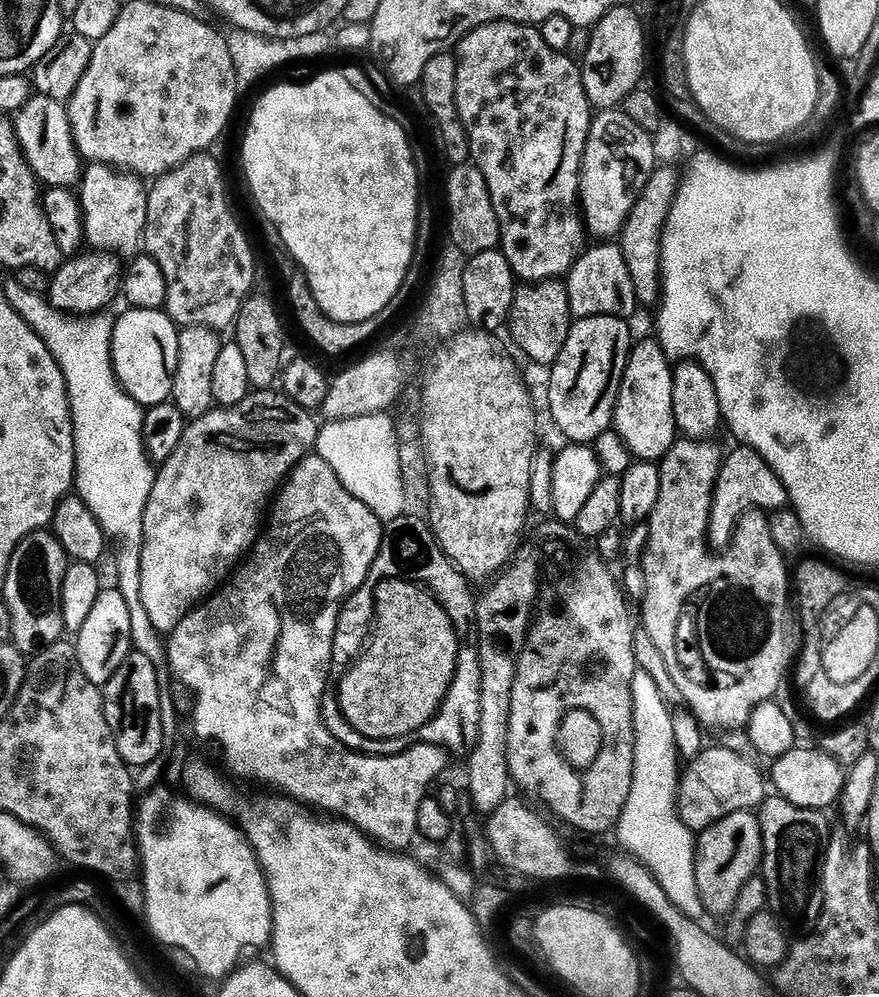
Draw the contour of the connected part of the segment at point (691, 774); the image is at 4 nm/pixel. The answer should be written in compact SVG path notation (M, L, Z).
M708 746L696 760L687 765L688 769L686 767L683 769L682 775L679 777L678 813L681 822L689 831L695 834L705 832L707 828L714 826L714 822L718 822L730 814L751 812L759 809L765 803L765 777L764 780L760 777L759 770L751 764L750 760L747 755L736 753L734 750L724 749L721 746L714 746L714 748Z

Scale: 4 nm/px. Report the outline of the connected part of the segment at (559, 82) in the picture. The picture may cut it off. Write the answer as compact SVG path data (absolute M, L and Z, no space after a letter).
M509 20L490 22L481 28L475 28L470 34L456 45L454 57L457 68L456 102L457 112L464 124L465 134L468 136L471 163L486 178L486 186L490 190L490 198L494 202L494 210L500 227L500 243L504 257L510 262L512 275L517 281L528 284L540 284L543 280L554 280L567 277L569 270L576 262L578 249L581 247L580 239L586 236L586 228L579 219L564 220L575 209L580 195L580 167L584 161L586 142L590 134L590 126L594 119L594 109L586 98L586 90L582 86L582 74L580 64L572 61L570 55L556 52L543 41L543 35L539 27L527 24L515 24Z

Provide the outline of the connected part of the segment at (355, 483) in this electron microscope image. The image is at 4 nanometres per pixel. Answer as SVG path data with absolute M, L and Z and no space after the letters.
M375 414L372 422L340 420L325 423L320 428L315 451L331 466L350 494L366 505L382 524L392 523L405 515L406 486L402 474L404 456L399 448L391 415Z

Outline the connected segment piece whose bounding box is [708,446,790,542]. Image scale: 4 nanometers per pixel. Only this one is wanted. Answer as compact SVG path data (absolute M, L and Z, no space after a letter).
M736 446L732 453L723 457L716 489L712 495L712 517L708 523L709 537L714 541L727 542L732 539L736 523L745 512L759 510L773 514L779 508L788 508L788 491L778 478L776 471L759 454L747 446Z

